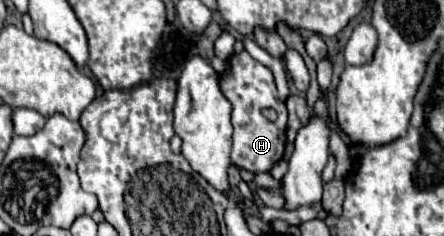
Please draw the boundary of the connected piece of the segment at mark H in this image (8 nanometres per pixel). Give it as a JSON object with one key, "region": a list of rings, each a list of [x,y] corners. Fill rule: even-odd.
{"region":[[[246,50],[230,58],[230,76],[222,76],[220,80],[224,96],[232,102],[232,164],[244,168],[248,172],[268,172],[278,160],[284,156],[286,146],[286,104],[278,100],[274,74],[268,66],[256,62]],[[264,108],[274,108],[278,118],[276,122],[268,122],[262,116]]]}

